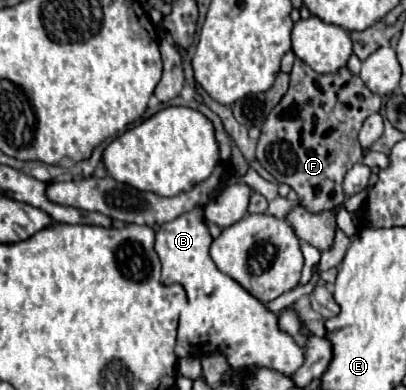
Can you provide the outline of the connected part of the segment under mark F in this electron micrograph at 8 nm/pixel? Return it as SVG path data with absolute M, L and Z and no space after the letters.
M296 59L290 73L290 89L262 125L256 159L278 183L286 183L296 191L304 209L310 213L330 211L344 201L342 179L346 171L362 159L358 131L364 119L378 113L380 107L382 99L348 69L318 75Z

